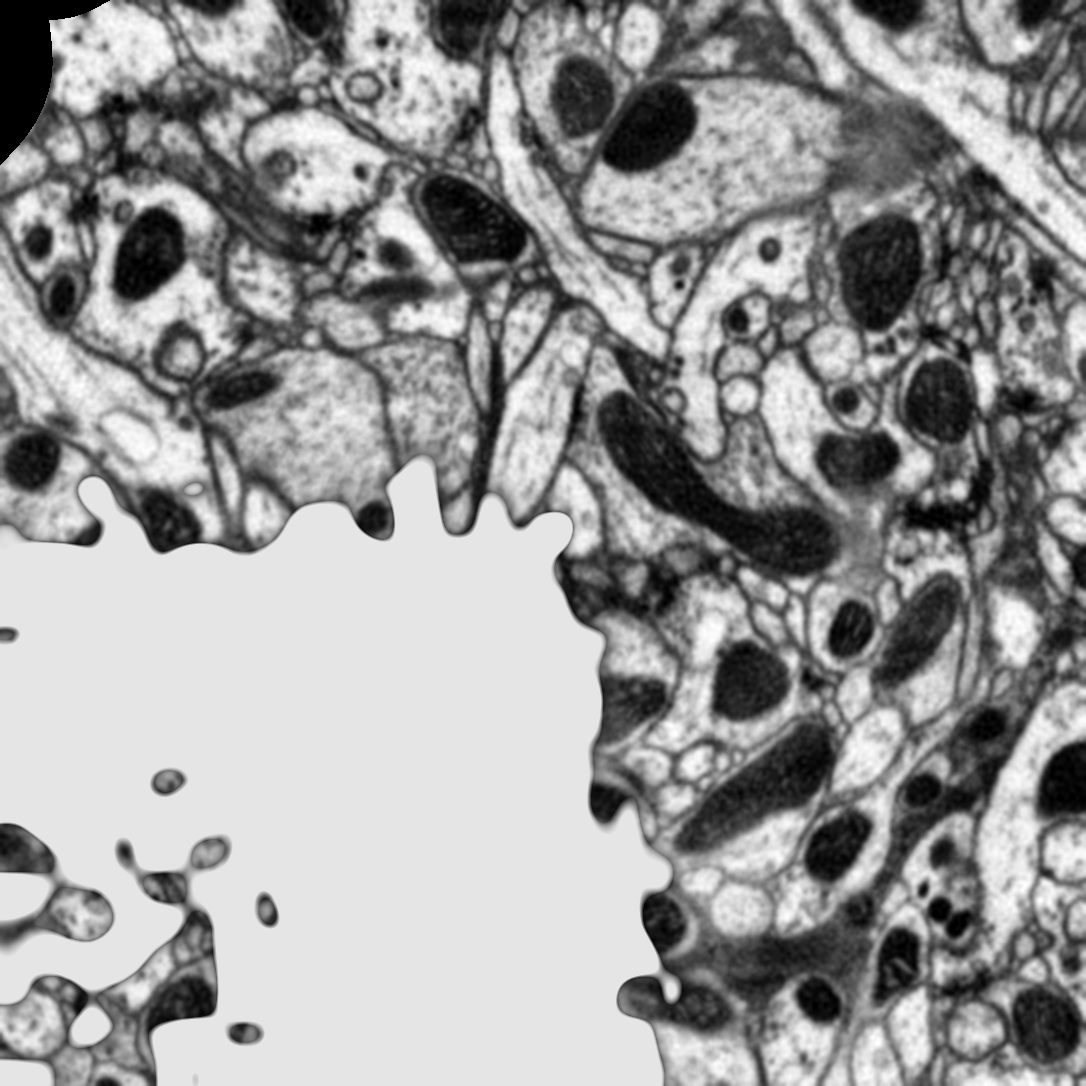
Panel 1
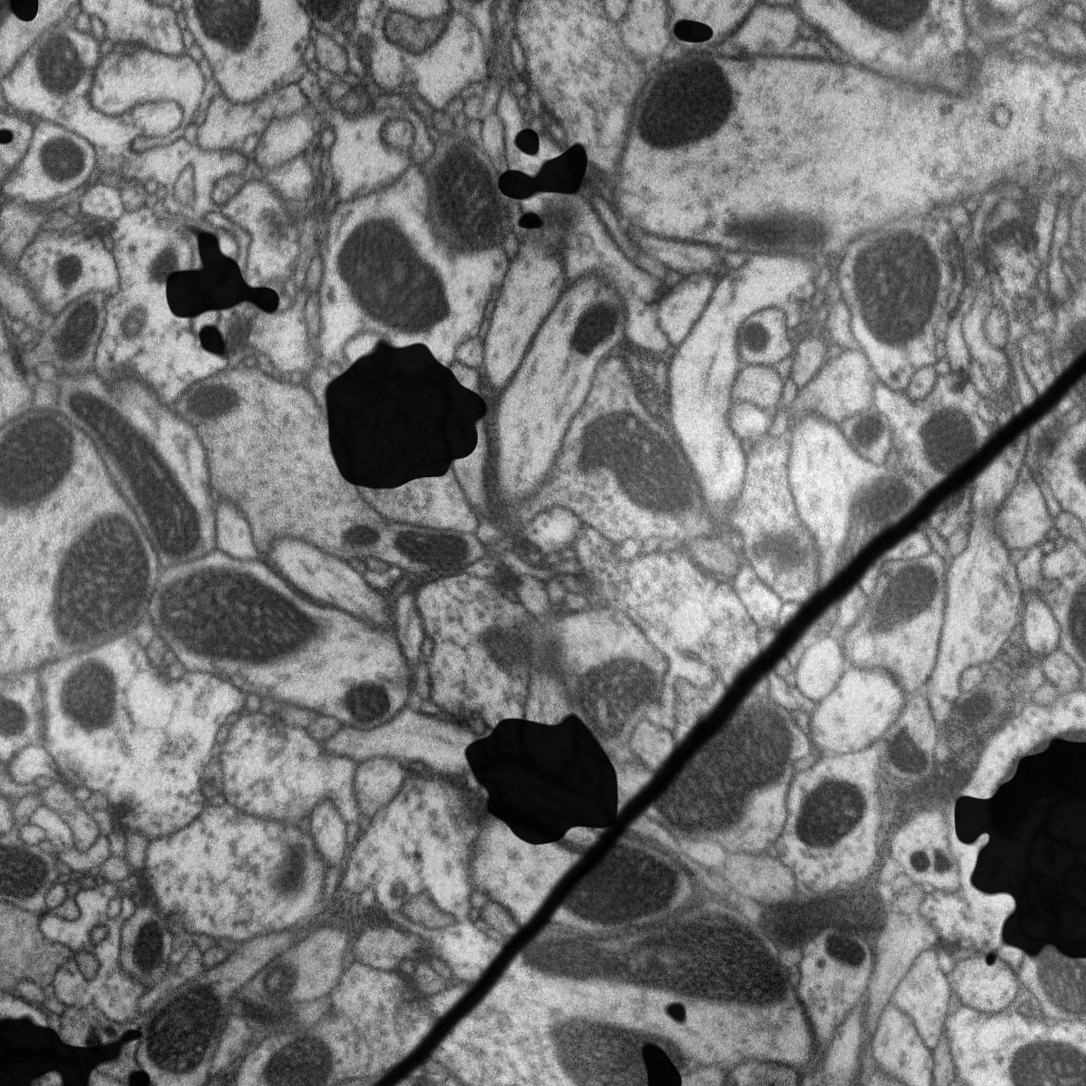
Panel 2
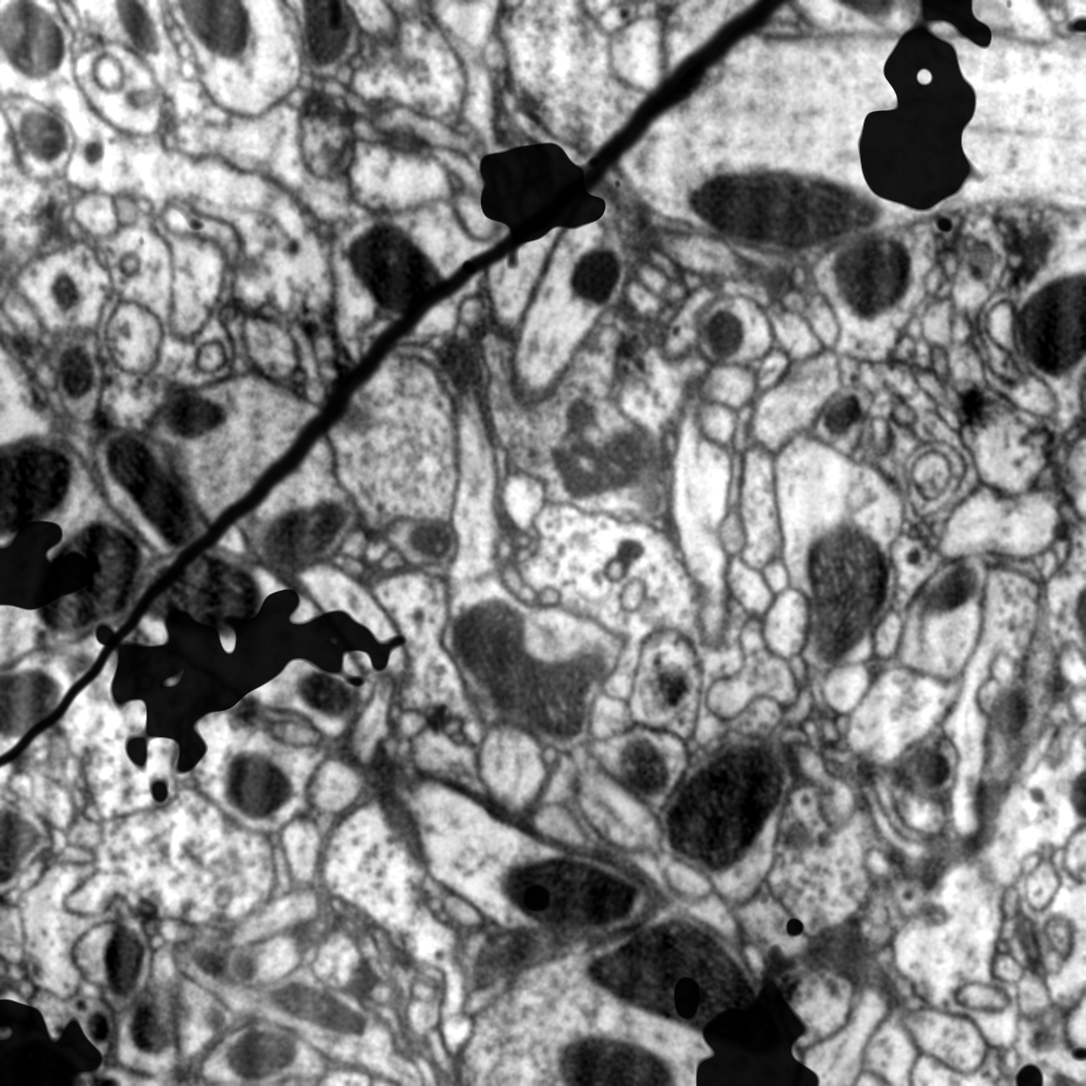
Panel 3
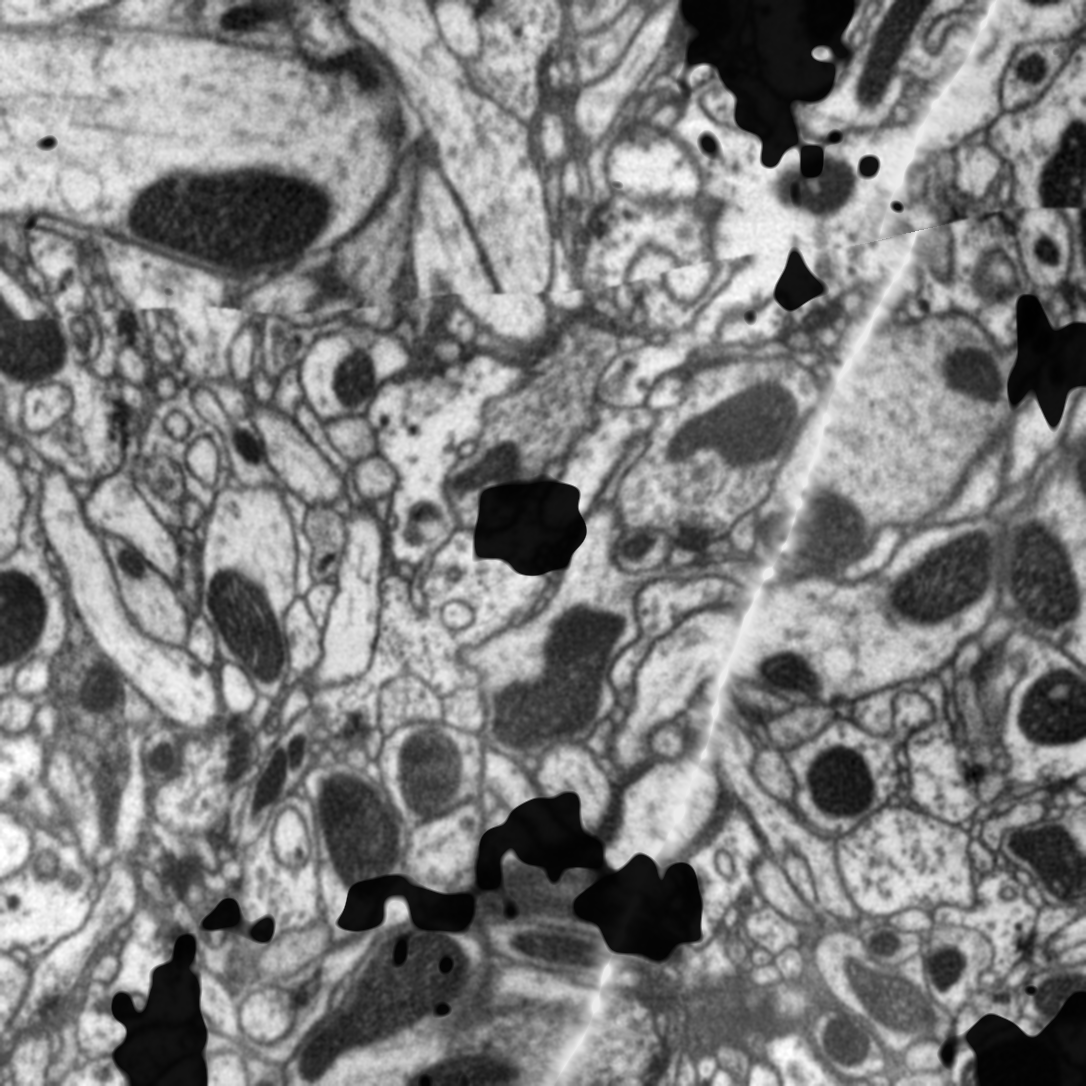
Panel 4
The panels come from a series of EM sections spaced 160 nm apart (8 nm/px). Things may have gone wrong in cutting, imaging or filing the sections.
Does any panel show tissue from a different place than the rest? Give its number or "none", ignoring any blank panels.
none

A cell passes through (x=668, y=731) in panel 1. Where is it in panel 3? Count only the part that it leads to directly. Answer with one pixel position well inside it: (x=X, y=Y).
(x=589, y=557)

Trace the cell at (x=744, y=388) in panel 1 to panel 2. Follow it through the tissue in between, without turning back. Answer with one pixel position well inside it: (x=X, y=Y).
(x=746, y=421)

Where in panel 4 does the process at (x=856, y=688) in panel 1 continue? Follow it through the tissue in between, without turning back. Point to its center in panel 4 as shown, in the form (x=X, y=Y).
(x=237, y=690)

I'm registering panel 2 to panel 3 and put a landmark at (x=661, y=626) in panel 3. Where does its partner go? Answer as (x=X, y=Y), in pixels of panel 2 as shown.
(x=686, y=647)

